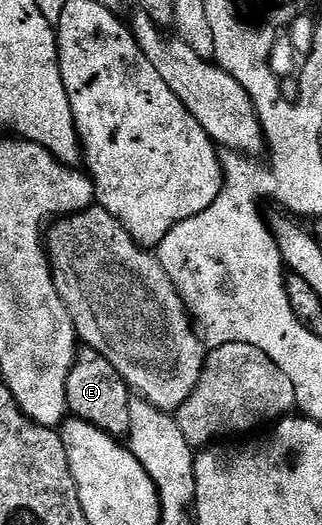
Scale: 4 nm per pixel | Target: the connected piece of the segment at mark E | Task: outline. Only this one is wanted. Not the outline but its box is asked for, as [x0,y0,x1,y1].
[66,348,132,438]

